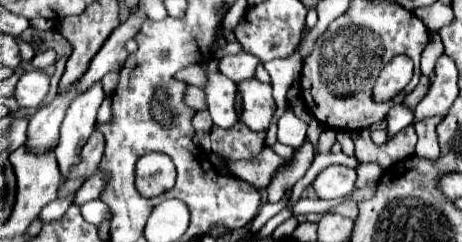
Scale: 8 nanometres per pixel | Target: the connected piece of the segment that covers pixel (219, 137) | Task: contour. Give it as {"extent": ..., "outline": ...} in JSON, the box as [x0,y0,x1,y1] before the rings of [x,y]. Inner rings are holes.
{"extent":[212,123,266,159],"outline":[[[236,123],[230,129],[212,127],[212,151],[224,159],[254,159],[264,149],[266,131],[250,131],[244,123]]]}

